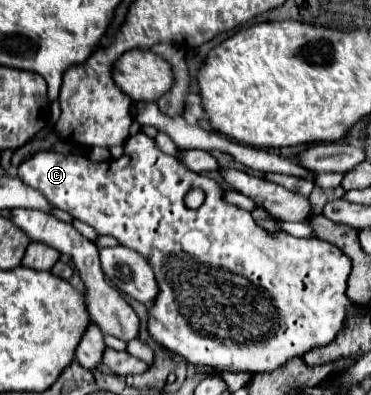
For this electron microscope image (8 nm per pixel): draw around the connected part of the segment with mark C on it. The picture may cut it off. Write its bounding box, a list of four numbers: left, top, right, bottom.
[19,133,355,375]

